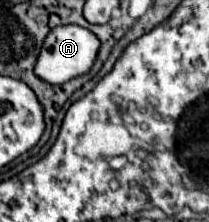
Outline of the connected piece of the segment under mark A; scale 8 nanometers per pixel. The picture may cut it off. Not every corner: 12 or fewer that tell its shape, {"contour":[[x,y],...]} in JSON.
{"contour":[[80,25],[48,33],[34,73],[50,85],[86,75],[100,39]]}

